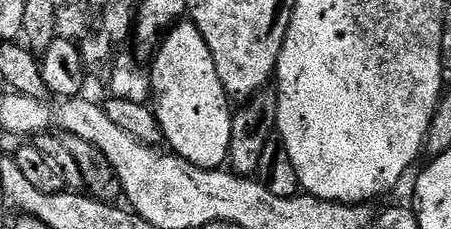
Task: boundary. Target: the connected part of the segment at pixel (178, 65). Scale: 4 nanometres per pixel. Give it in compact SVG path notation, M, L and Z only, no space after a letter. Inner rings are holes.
M182 20L161 39L151 65L151 109L157 115L168 149L185 162L204 170L226 165L235 118L229 115L231 99L226 94L211 60L211 48L192 20Z

